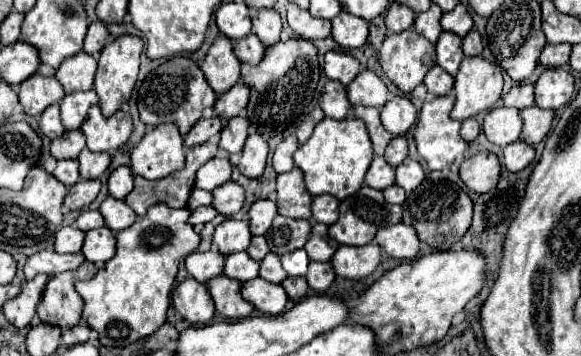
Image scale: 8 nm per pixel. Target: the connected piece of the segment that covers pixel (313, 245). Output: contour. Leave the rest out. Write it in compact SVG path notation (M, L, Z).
M313 223L311 237L305 243L305 251L307 251L309 259L313 259L313 261L331 261L333 253L337 251L339 243L333 241L333 239L329 239L327 229L329 227L323 225L323 223Z

